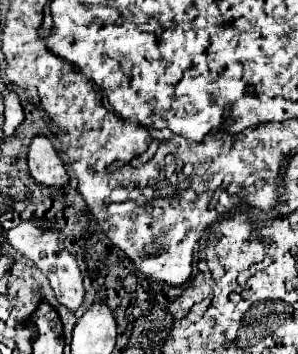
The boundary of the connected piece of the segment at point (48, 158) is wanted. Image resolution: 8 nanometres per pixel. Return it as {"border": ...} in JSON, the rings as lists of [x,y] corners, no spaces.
{"border":[[[36,135],[30,143],[28,169],[30,169],[30,175],[42,185],[64,187],[68,183],[68,173],[64,163],[58,157],[52,143],[48,141],[48,137],[44,135]]]}

